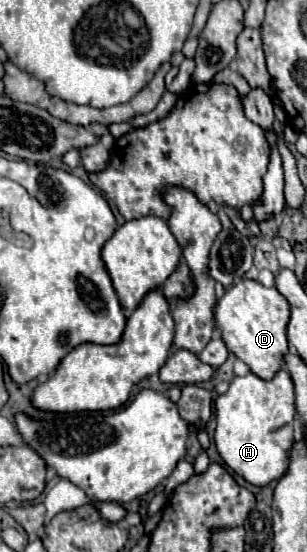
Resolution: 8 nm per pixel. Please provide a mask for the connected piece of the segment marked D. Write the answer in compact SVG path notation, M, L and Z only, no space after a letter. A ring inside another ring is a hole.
M238 280L226 288L216 306L216 326L222 330L222 338L230 352L234 352L250 370L262 380L272 380L284 366L288 352L286 324L290 320L290 304L276 288L266 288L254 280Z

